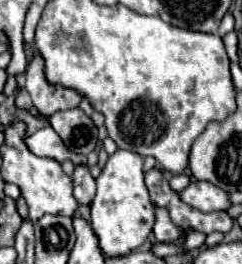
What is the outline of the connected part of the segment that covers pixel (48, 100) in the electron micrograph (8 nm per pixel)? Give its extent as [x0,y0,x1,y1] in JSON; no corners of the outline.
[27,51,81,115]

